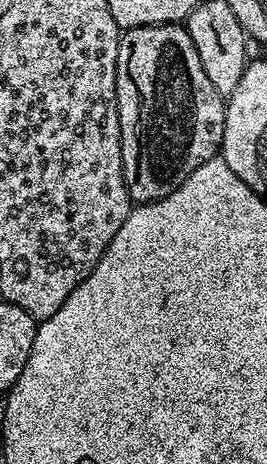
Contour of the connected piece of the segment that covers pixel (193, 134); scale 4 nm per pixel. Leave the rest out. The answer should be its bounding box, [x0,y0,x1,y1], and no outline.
[115,22,225,203]

